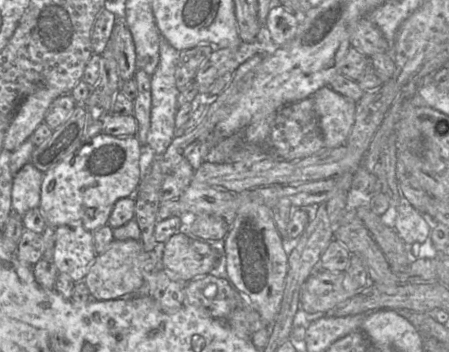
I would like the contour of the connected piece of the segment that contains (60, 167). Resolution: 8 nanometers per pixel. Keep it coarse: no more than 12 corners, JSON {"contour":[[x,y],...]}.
{"contour":[[100,132],[47,170],[46,226],[94,233],[140,183],[136,136]]}

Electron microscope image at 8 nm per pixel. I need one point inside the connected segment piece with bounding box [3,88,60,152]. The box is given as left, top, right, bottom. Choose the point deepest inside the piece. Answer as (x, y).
(31, 111)

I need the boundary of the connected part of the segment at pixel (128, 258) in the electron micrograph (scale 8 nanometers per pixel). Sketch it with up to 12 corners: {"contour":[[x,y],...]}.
{"contour":[[113,240],[83,280],[91,298],[134,295],[140,240]]}

